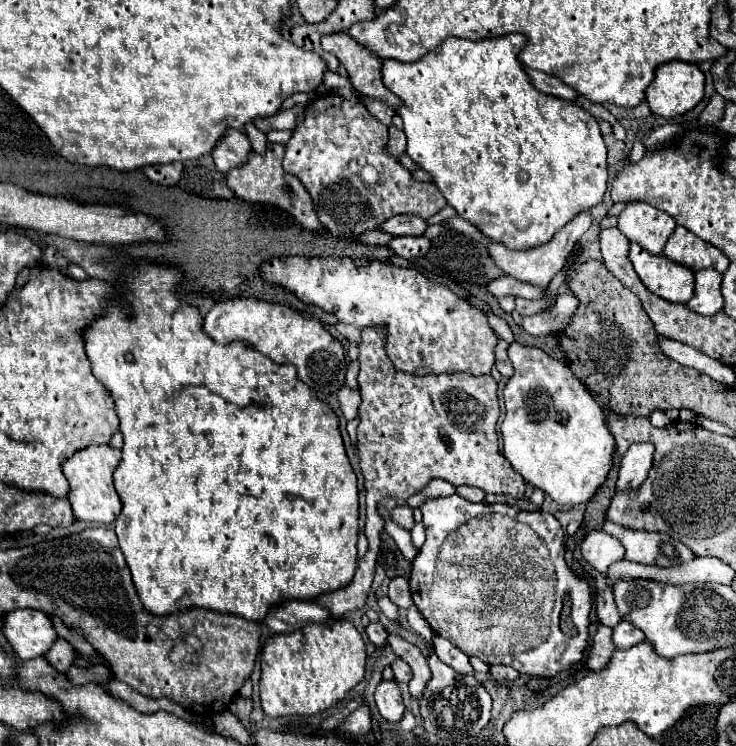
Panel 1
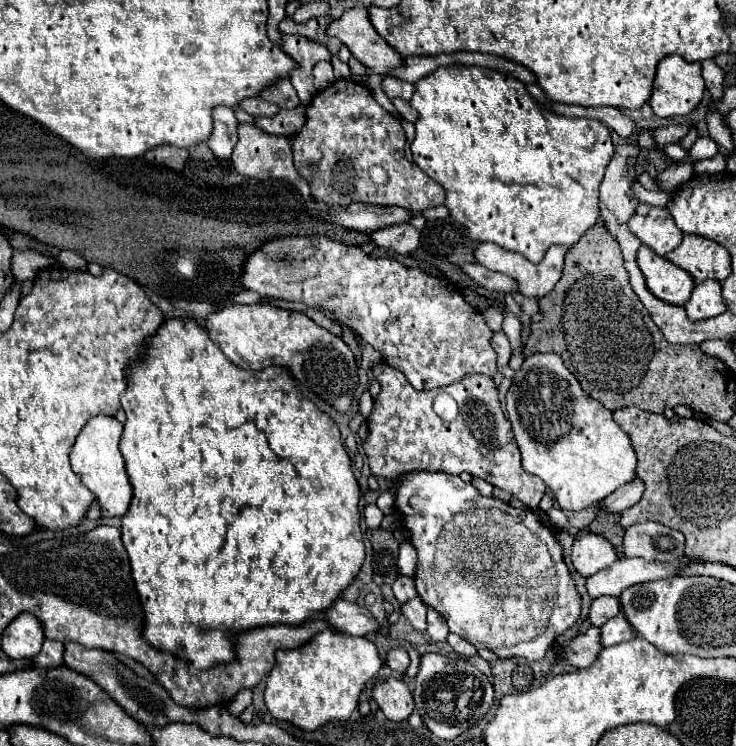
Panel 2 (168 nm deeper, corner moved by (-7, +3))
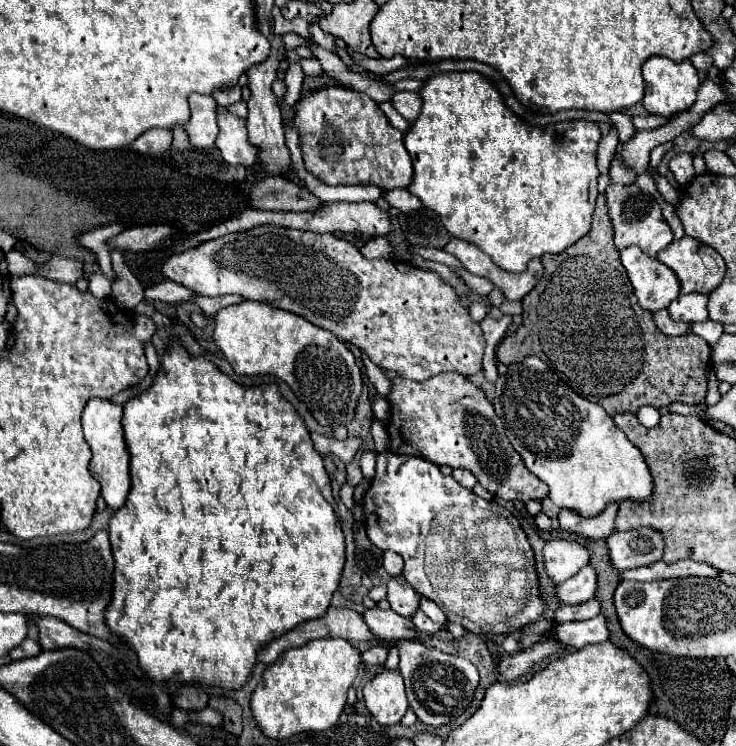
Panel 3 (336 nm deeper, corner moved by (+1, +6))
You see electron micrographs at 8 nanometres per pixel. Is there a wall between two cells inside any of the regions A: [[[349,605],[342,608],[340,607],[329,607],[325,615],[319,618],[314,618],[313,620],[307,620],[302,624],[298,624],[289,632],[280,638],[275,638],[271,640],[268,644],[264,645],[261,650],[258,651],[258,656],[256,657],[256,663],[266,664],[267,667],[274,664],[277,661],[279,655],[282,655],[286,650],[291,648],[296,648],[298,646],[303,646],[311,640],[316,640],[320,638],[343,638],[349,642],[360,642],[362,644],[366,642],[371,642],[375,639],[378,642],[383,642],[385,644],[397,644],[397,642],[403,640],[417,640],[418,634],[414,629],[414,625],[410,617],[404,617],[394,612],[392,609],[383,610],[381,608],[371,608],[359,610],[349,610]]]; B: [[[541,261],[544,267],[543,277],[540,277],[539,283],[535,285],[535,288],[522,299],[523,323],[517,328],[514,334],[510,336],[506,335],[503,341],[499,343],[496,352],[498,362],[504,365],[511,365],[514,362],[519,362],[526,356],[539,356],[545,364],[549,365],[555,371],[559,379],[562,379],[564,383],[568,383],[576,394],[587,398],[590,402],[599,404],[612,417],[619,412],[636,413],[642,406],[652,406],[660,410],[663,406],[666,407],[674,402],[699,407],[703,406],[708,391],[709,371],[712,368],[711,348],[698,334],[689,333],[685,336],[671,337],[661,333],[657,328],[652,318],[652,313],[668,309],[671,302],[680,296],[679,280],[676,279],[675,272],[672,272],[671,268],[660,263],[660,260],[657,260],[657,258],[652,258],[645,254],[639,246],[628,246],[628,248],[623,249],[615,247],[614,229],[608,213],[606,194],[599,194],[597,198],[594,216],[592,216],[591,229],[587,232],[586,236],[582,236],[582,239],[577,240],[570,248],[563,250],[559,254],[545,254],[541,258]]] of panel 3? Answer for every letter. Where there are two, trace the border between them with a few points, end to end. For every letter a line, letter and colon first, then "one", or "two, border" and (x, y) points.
A: two, border (361, 610), (362, 620), (374, 638)
B: two, border (620, 249), (619, 258), (635, 298), (645, 309), (652, 312)

